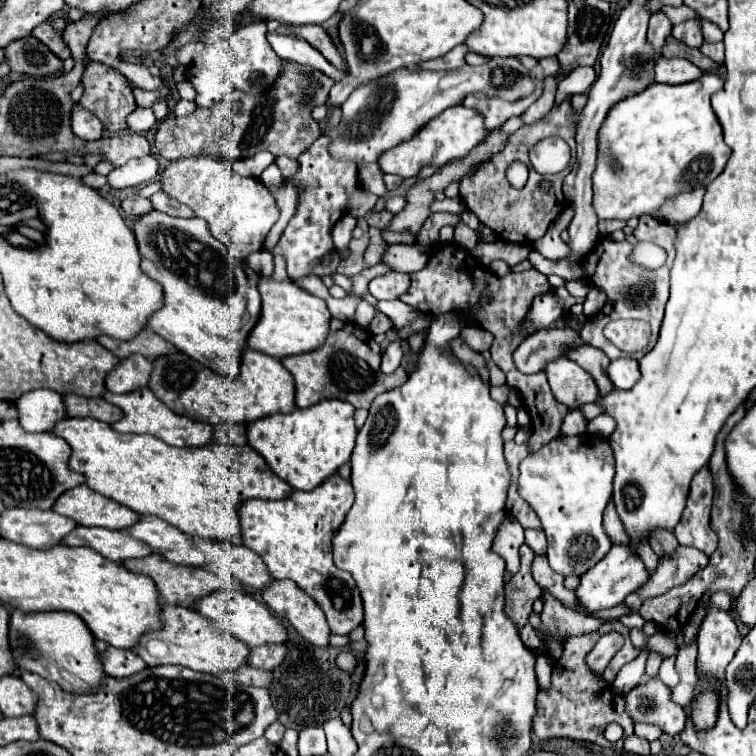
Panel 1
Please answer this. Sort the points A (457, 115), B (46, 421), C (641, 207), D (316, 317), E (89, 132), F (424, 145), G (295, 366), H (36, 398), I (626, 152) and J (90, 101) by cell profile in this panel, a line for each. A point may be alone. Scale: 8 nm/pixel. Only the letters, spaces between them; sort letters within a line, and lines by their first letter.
A F
B H
C I
D
E
G
J

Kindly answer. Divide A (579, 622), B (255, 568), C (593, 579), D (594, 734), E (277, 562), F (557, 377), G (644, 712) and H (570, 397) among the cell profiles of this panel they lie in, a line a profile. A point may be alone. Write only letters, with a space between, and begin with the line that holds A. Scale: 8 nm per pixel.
A
B
C
D
E
F H
G

